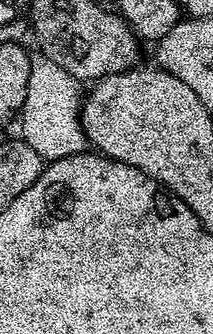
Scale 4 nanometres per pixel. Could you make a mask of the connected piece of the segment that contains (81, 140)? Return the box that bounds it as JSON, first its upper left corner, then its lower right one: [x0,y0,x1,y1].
[19,63,87,162]

